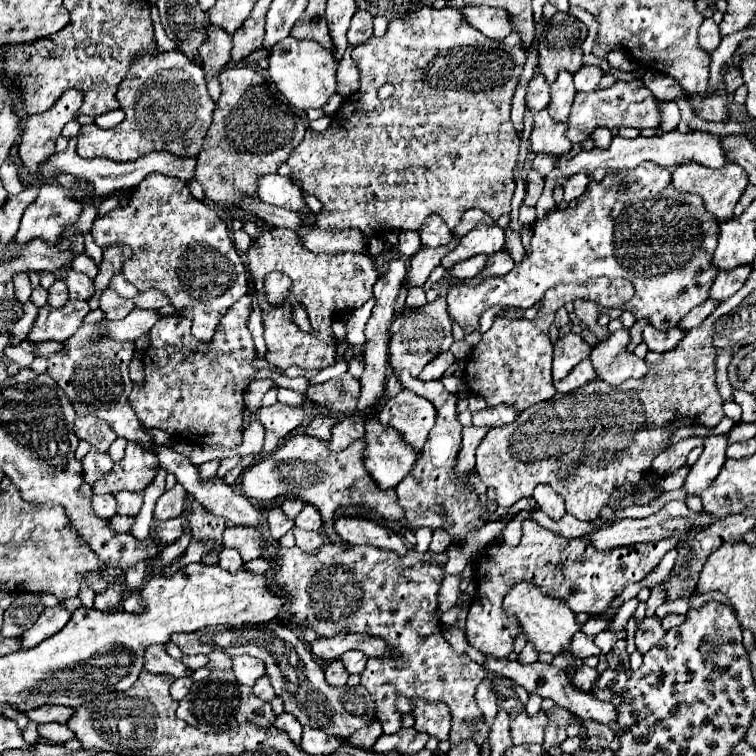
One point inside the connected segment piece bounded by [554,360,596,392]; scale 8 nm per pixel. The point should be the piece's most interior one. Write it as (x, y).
(582, 374)

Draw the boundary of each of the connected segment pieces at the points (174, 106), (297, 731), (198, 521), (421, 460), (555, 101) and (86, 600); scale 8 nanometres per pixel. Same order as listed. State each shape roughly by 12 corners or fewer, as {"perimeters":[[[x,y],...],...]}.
{"perimeters":[[[182,52],[138,56],[126,118],[82,126],[78,156],[198,156],[214,102]],[[288,712],[276,714],[274,726],[288,732],[298,746],[302,726]],[[184,500],[192,536],[214,538],[222,544],[226,520],[202,504]],[[398,372],[438,416],[398,484],[406,526],[454,544],[484,526],[480,498],[456,474],[462,426],[440,380]],[[558,72],[546,108],[554,120],[568,120],[576,88],[572,74]],[[83,580],[79,598],[83,606],[92,609],[95,592]]]}

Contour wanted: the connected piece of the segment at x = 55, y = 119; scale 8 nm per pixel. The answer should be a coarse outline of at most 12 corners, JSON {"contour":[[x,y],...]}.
{"contour":[[68,90],[44,114],[28,116],[18,154],[30,172],[56,152],[82,92]]}

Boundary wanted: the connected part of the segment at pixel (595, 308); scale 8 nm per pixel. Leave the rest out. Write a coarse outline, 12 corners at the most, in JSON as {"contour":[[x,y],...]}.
{"contour":[[574,302],[576,316],[592,330],[598,340],[608,336],[608,328],[598,324],[604,308],[586,302]]}

